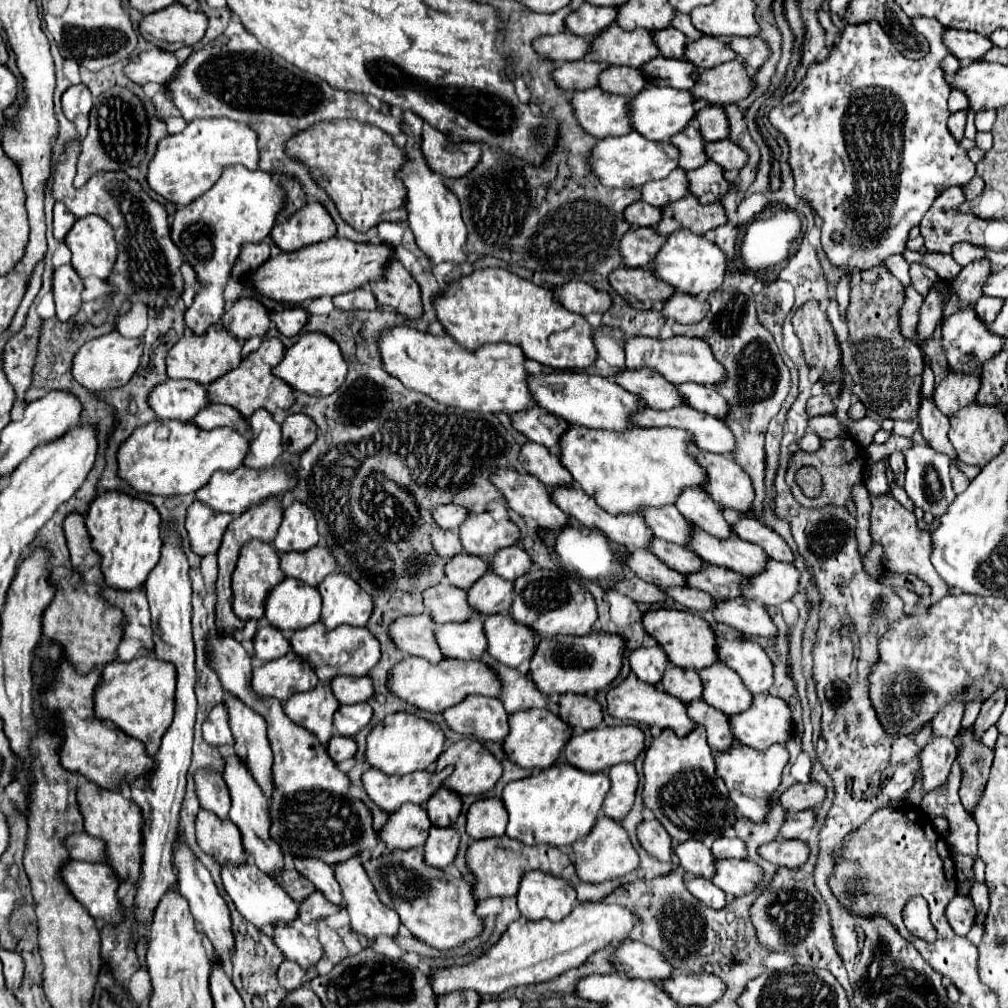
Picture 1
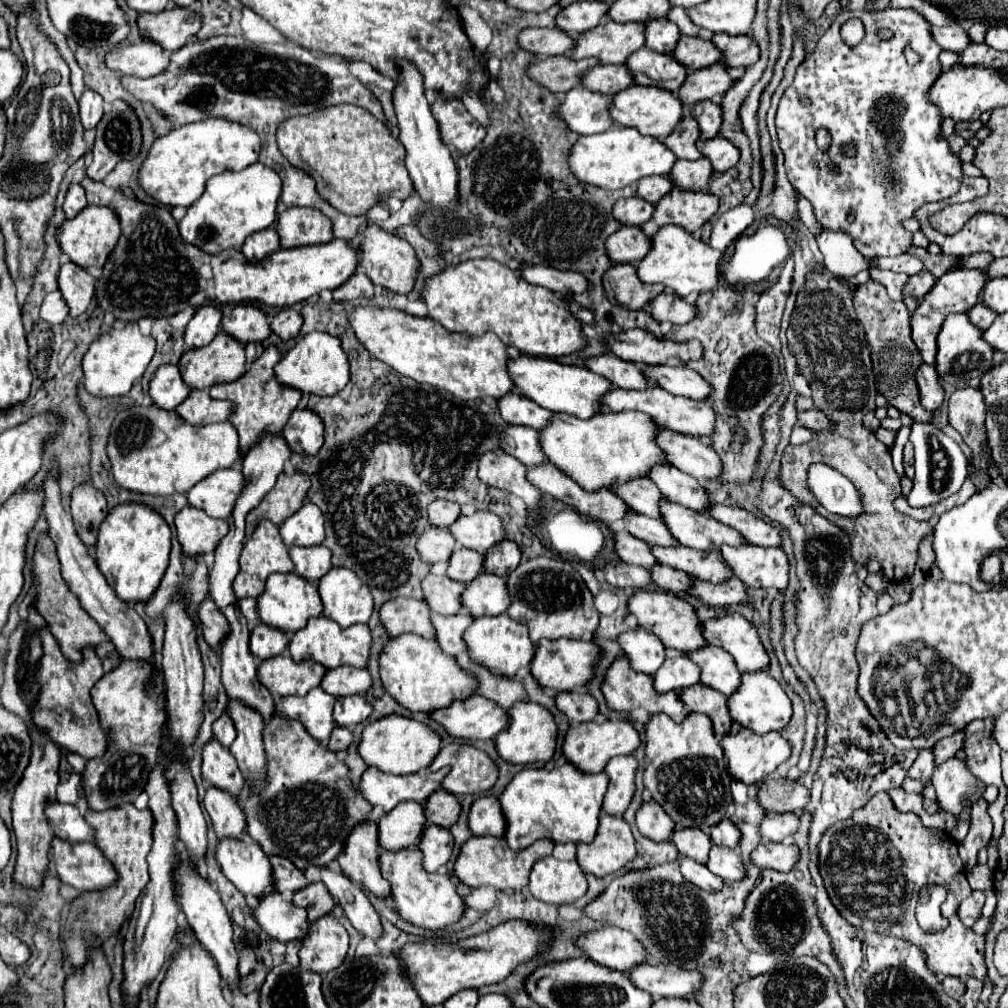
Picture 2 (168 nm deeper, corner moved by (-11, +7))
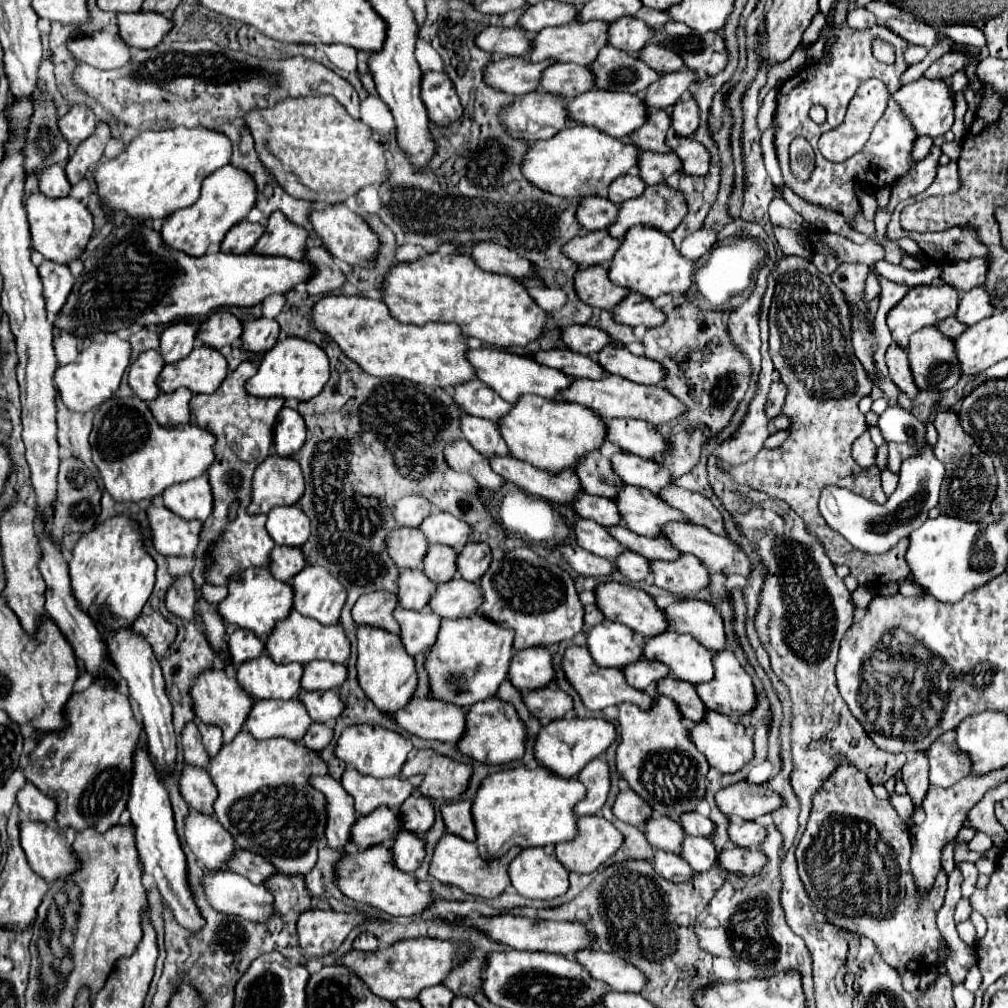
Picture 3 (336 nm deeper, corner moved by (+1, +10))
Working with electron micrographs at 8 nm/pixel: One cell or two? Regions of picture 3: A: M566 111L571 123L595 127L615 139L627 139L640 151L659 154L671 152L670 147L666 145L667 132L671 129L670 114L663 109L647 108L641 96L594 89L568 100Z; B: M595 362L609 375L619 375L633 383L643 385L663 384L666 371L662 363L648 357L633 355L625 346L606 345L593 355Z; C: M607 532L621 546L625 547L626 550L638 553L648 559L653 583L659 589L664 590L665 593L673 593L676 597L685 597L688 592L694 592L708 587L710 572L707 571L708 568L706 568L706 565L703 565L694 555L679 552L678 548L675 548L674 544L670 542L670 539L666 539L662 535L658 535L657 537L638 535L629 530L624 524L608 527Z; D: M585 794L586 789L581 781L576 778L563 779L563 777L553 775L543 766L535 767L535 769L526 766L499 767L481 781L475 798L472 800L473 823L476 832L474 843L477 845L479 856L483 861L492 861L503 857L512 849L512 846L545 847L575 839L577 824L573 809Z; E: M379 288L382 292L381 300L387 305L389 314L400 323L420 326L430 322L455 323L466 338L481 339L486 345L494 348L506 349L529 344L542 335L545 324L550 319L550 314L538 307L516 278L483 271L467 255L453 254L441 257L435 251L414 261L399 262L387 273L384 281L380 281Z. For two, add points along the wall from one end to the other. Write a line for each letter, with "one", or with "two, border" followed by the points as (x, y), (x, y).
A: two, border (648, 108), (645, 121), (637, 129), (633, 130), (627, 138)
B: one
C: two, border (682, 553), (679, 557), (669, 561), (659, 558), (648, 559)
D: one
E: one

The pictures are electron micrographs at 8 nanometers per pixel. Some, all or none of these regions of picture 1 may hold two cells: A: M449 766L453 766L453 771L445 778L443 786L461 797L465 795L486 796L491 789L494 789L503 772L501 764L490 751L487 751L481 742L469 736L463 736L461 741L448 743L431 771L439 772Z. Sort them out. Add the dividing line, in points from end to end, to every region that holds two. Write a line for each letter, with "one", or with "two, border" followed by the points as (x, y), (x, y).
A: one

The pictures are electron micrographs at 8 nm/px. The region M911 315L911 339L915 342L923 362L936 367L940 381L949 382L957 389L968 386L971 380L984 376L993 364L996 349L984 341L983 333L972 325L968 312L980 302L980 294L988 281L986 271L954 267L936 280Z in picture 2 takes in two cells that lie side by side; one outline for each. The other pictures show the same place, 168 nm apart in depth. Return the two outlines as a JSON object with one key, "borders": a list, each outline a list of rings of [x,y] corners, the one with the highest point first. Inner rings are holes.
{"borders":[[[[958,266],[940,276],[936,281],[911,315],[911,339],[915,342],[923,362],[934,367],[936,367],[936,339],[945,318],[954,313],[968,313],[971,307],[980,302],[980,294],[983,293],[983,288],[987,284],[988,274],[980,269]]],[[[954,313],[945,318],[936,339],[936,374],[940,381],[949,382],[960,389],[991,369],[996,349],[992,349],[989,342],[984,341],[983,333],[972,325],[968,313]]]]}

